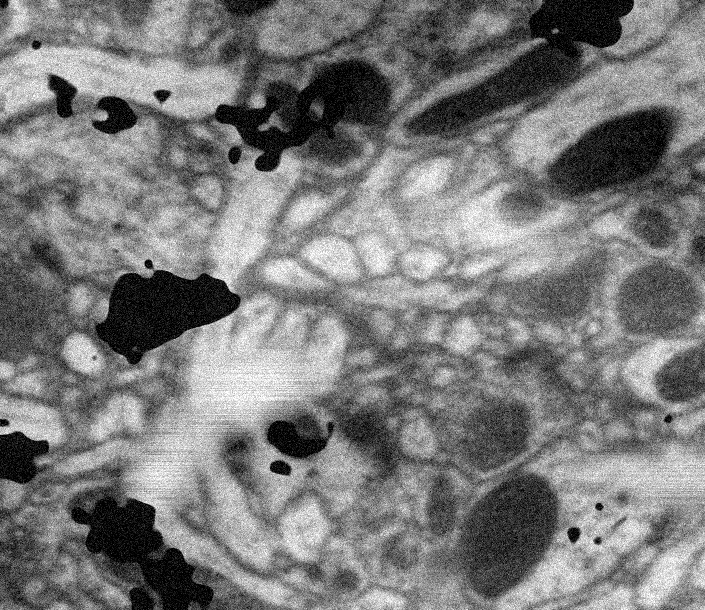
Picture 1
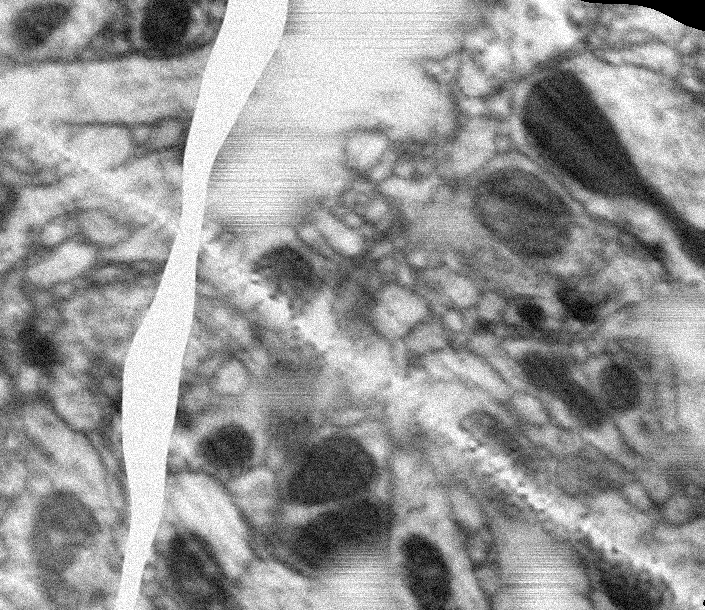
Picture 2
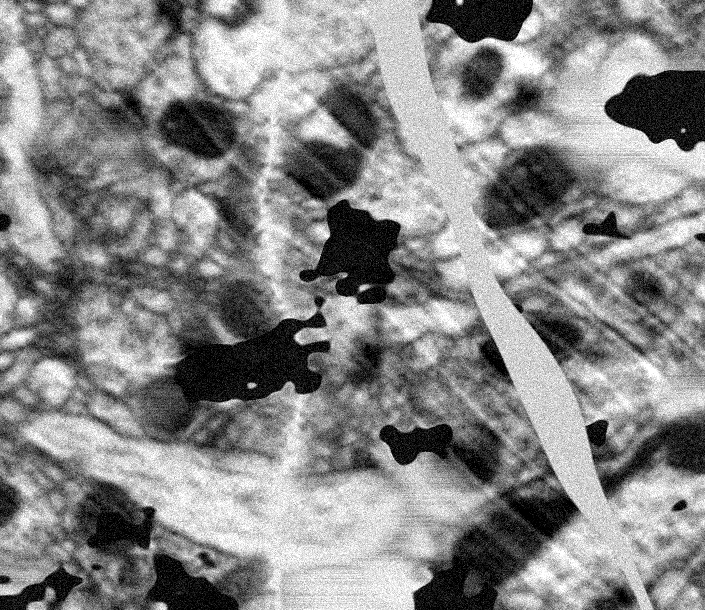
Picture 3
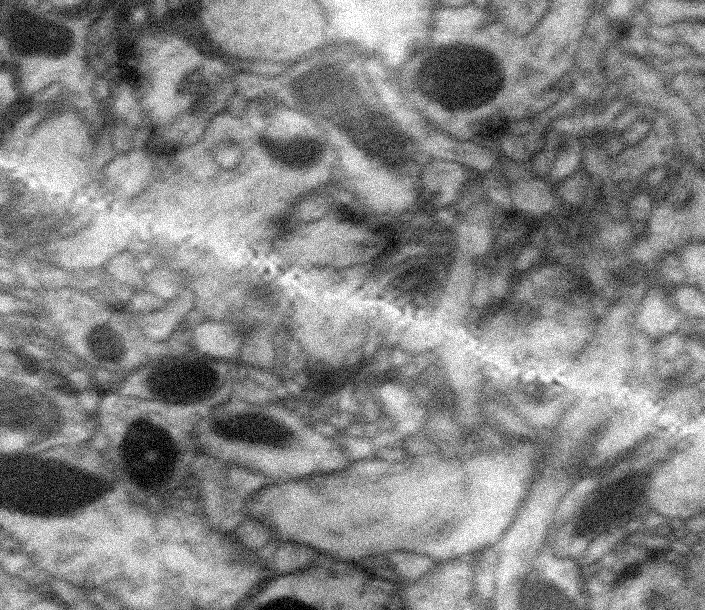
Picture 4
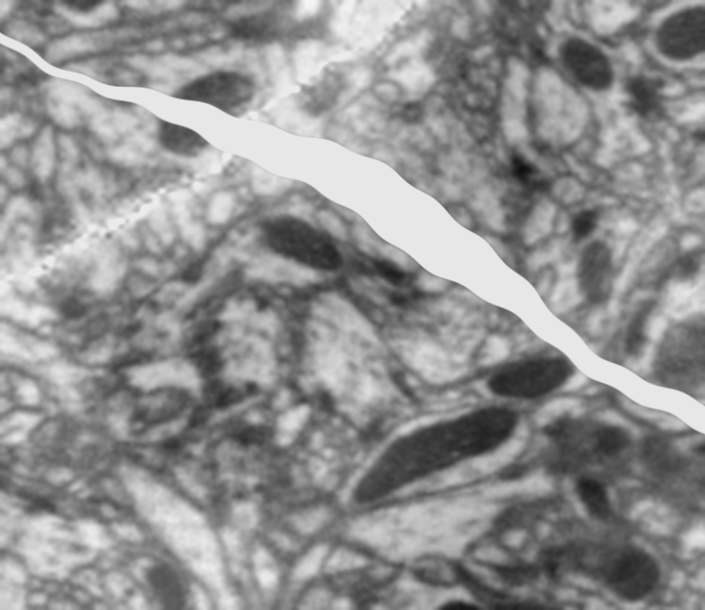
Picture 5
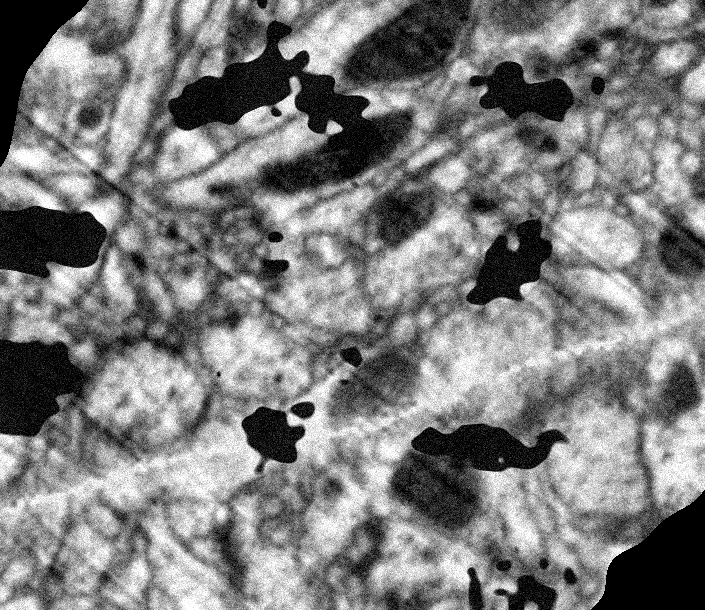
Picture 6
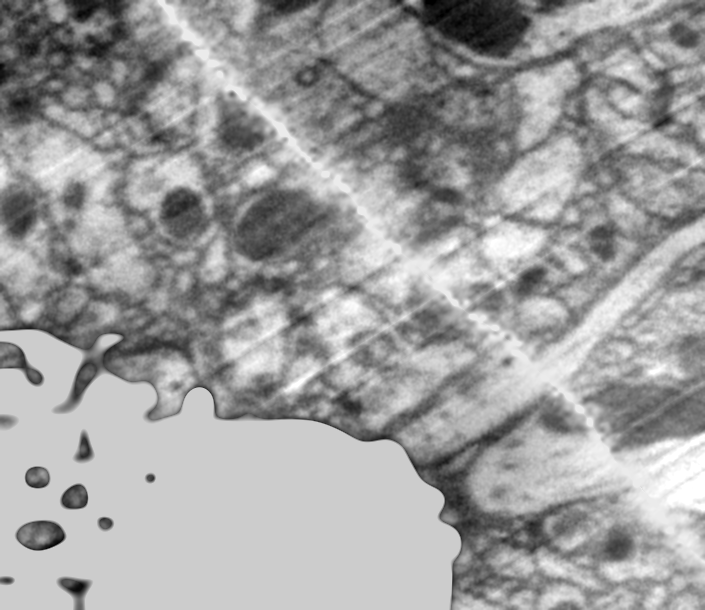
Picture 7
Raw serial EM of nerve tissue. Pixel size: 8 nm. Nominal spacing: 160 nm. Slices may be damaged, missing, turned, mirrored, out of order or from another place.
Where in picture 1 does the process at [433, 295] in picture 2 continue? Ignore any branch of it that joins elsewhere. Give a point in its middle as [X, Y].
[461, 338]

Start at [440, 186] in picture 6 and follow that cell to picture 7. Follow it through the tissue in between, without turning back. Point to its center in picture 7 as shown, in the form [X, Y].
[538, 313]

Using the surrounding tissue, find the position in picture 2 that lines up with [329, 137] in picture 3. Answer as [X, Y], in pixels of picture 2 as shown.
[333, 502]

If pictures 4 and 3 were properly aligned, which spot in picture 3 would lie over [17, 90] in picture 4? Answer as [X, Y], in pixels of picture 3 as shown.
[663, 25]

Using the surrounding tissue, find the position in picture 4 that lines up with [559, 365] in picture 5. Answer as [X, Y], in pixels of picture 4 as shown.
[144, 377]

